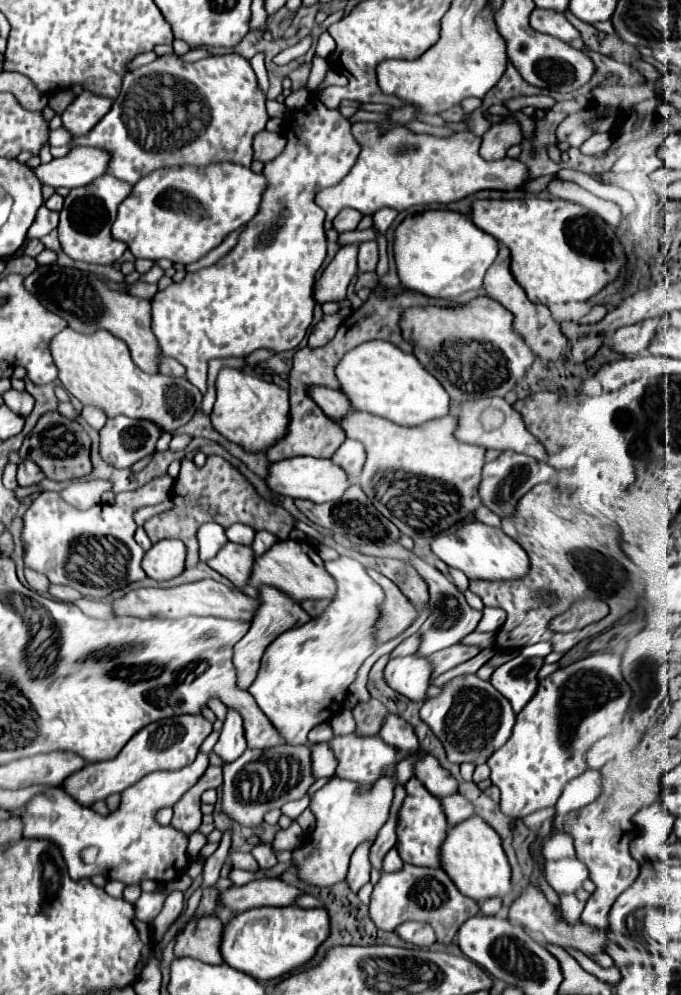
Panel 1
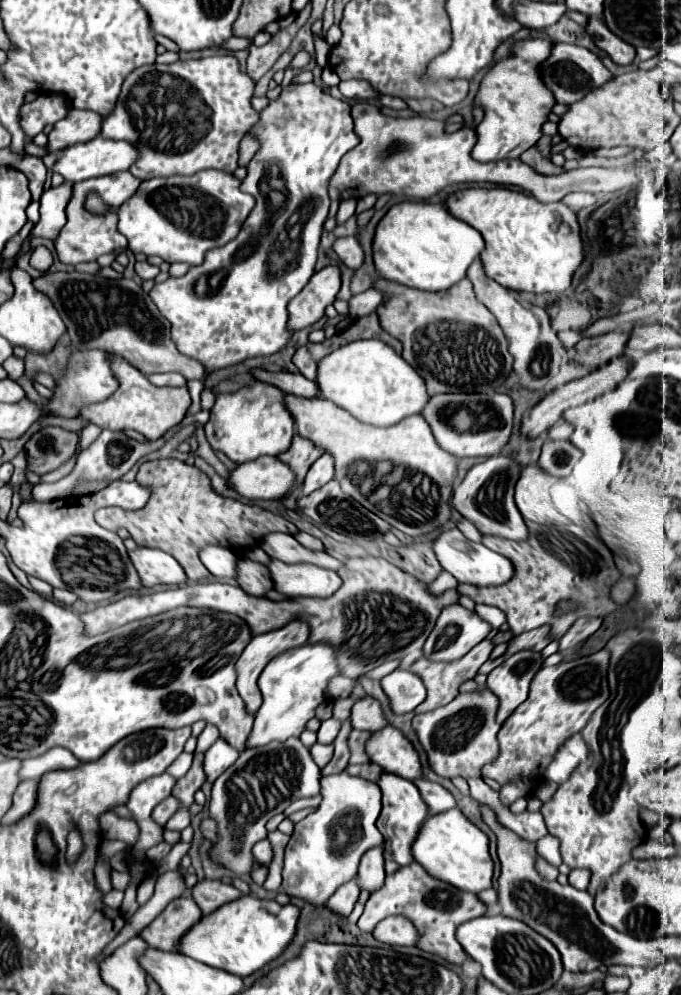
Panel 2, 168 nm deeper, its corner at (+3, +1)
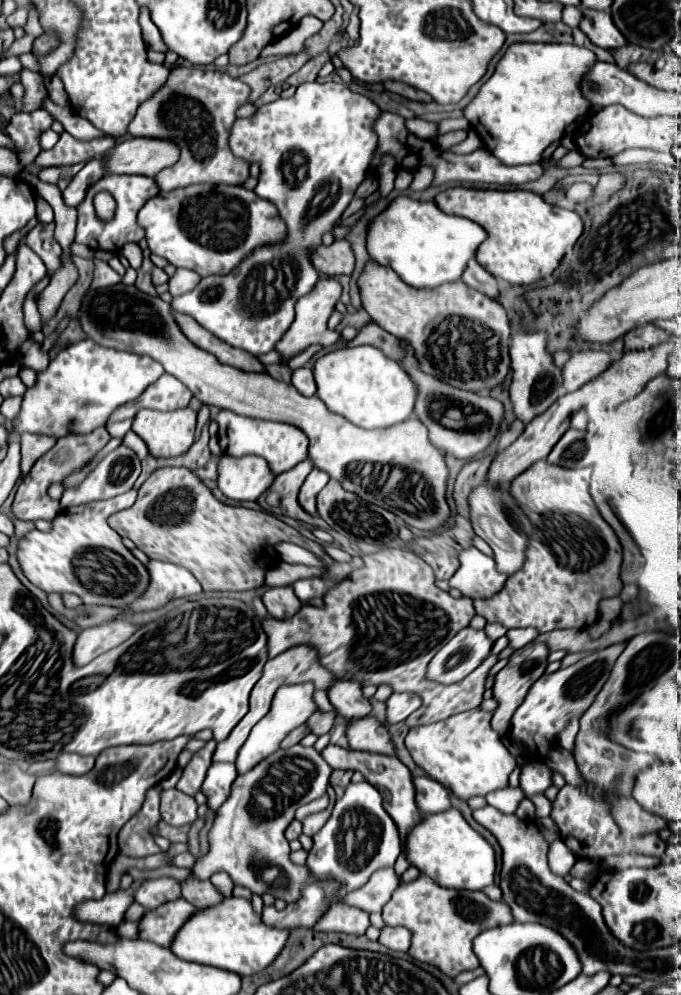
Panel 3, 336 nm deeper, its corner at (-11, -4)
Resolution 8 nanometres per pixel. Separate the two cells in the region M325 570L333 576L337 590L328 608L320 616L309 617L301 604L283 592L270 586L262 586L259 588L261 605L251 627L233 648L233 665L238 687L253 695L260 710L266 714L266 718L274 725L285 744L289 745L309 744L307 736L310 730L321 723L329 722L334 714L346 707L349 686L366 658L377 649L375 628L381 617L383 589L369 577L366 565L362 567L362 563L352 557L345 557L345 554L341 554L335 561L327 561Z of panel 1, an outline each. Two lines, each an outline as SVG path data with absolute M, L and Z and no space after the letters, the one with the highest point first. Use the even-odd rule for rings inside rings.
M341 554L335 561L327 561L325 570L333 576L337 584L336 593L328 608L320 616L310 618L305 625L293 627L278 636L266 648L257 677L248 688L260 710L266 714L266 718L274 725L285 744L289 745L309 744L307 736L310 730L321 723L329 722L334 714L346 707L349 686L366 658L377 649L375 628L381 617L383 589L369 577L366 565L362 567L362 563L352 557L345 557L345 554Z
M262 586L259 588L259 591L261 605L258 607L258 611L256 611L256 615L251 622L251 627L249 627L248 633L233 648L233 665L235 667L237 685L243 691L248 690L252 683L254 683L266 648L272 642L275 642L275 639L282 635L282 633L292 630L293 627L305 625L311 618L302 609L301 604L296 603L296 601L283 594L283 592L278 591L278 589Z

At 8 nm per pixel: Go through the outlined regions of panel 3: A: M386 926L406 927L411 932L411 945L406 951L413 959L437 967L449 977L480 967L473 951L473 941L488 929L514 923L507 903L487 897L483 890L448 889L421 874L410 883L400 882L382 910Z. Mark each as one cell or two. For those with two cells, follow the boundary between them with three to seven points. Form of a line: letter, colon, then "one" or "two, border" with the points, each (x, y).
A: one

